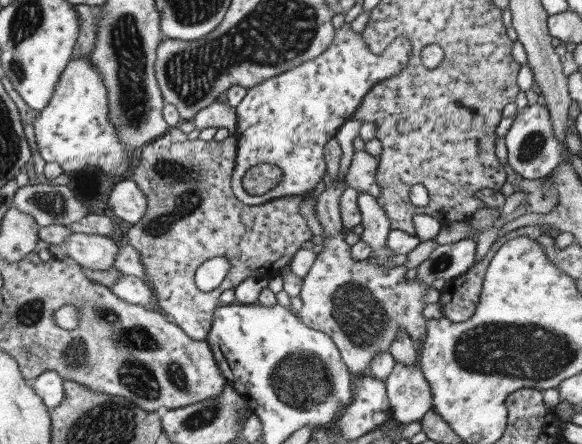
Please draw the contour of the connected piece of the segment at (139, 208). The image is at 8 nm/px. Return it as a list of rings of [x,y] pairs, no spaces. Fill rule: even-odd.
[[[126,178],[115,185],[109,195],[107,206],[124,222],[136,226],[147,214],[148,204],[139,187],[133,180]]]

